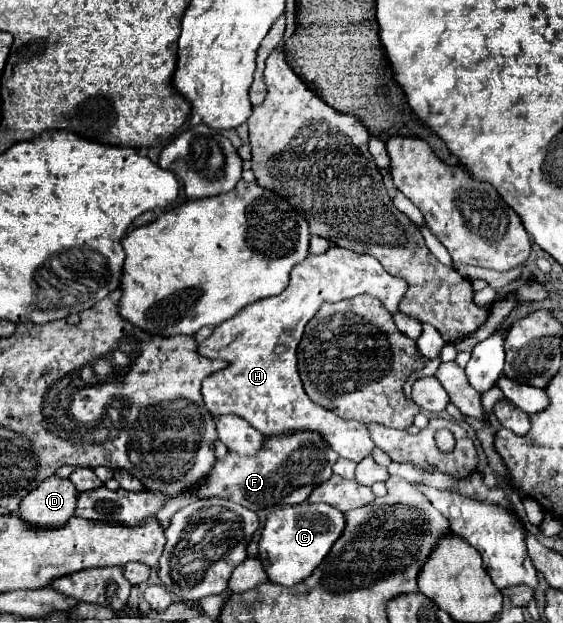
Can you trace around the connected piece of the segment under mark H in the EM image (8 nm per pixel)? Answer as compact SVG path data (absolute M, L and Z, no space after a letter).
M331 245L321 255L305 257L305 261L293 269L291 281L281 295L255 301L241 309L237 317L225 321L225 325L217 325L213 335L199 345L201 355L229 361L227 369L217 371L203 381L201 393L211 415L239 415L263 435L281 435L299 429L317 431L341 457L351 461L361 461L371 455L375 445L365 425L345 421L307 397L297 373L295 353L305 325L323 303L337 303L363 293L377 297L391 313L395 313L405 293L405 281L391 277L371 255Z

